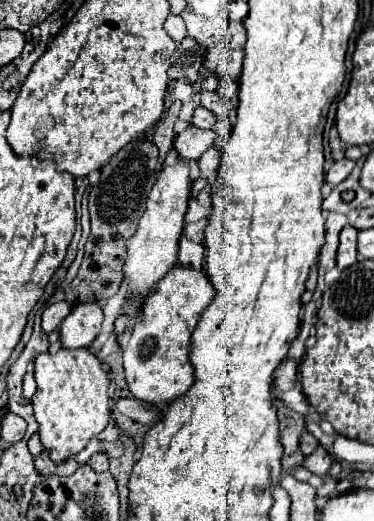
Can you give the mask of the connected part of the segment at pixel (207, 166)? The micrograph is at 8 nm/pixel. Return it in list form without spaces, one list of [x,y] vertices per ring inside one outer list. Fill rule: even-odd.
[[[211,147],[209,151],[205,151],[205,153],[201,155],[201,159],[197,161],[197,165],[199,165],[203,177],[205,177],[209,183],[215,181],[215,177],[217,177],[217,169],[219,169],[221,161],[223,161],[223,151],[217,149],[217,147]]]

